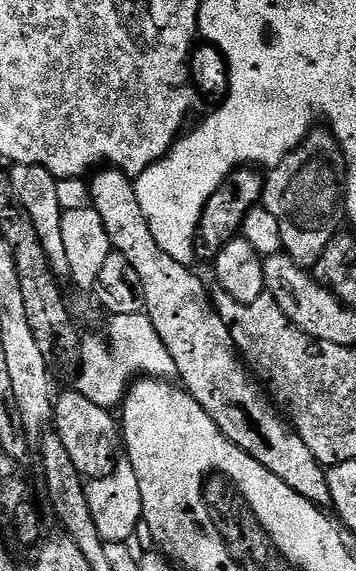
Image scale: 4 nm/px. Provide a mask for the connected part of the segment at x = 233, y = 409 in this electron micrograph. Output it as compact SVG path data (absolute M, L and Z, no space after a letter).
M103 167L90 178L89 188L90 206L100 215L112 250L125 255L133 271L141 275L145 314L173 357L182 388L201 403L228 441L257 459L261 467L277 475L281 483L293 487L297 495L309 499L309 503L330 506L327 469L315 460L309 447L305 447L303 440L271 404L258 380L235 352L229 327L225 327L221 315L215 310L212 294L209 289L207 293L194 268L177 263L177 259L165 255L165 251L157 247L145 211L141 211L141 203L137 203L134 180L119 169Z

